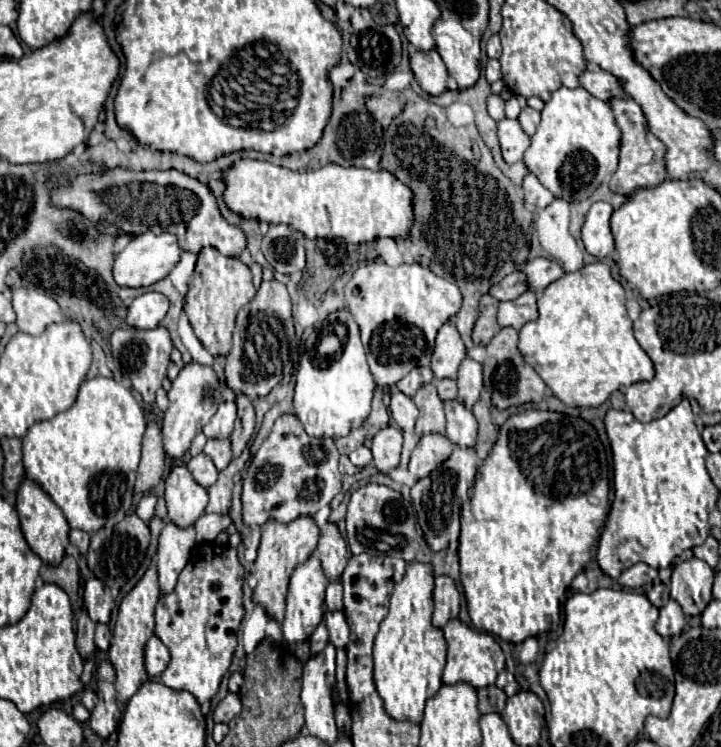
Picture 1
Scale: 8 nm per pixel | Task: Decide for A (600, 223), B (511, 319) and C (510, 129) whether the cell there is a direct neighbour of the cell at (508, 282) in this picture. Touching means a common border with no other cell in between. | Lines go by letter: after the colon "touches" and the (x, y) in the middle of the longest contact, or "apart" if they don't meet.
A: apart
B: touches (513, 298)
C: apart

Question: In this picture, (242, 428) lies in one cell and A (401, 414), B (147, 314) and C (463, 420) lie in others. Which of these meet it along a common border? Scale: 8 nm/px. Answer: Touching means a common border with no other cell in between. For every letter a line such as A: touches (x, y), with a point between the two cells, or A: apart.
A: apart
B: apart
C: apart

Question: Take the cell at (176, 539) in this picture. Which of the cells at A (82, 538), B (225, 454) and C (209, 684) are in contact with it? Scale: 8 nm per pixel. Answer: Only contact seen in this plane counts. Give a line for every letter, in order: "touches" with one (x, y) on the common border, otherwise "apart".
A: apart
B: apart
C: touches (180, 572)

